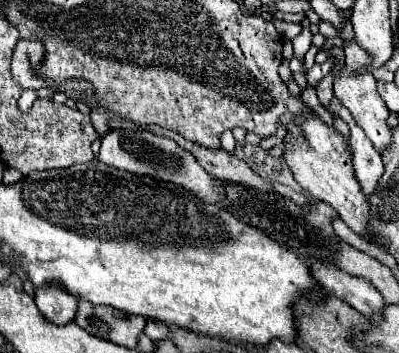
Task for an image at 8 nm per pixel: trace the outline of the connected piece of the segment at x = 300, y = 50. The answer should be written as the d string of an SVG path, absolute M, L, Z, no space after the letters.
M305 29L304 34L301 33L292 40L294 55L302 61L302 70L305 76L307 76L308 69L305 66L304 56L312 44L312 37L310 30Z

